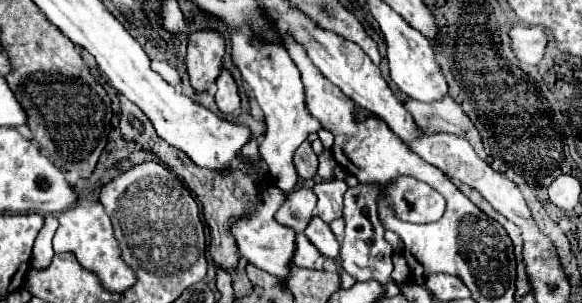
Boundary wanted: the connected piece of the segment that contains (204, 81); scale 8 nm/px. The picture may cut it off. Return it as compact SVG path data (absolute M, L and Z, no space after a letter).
M194 31L188 37L186 67L196 91L206 91L208 83L218 77L224 51L226 43L218 31Z

